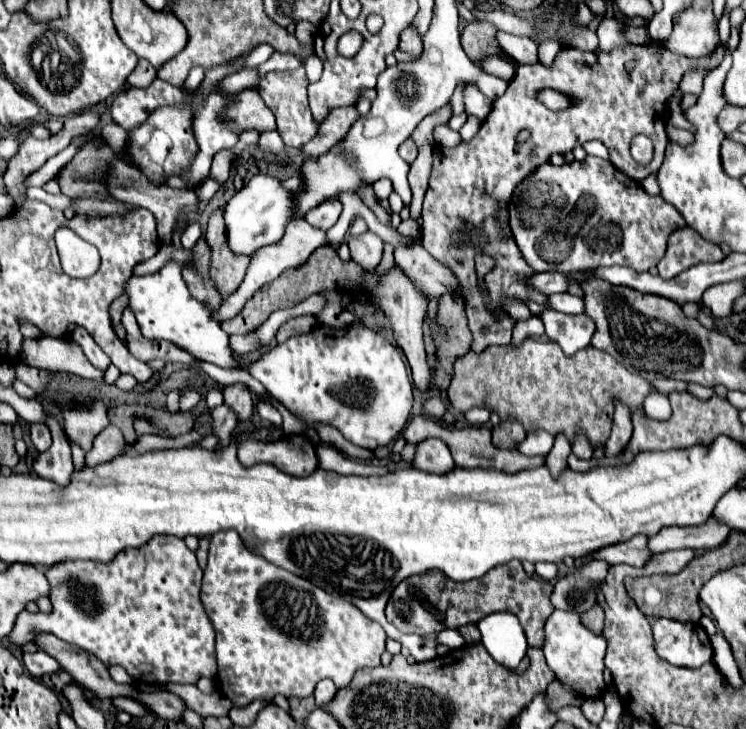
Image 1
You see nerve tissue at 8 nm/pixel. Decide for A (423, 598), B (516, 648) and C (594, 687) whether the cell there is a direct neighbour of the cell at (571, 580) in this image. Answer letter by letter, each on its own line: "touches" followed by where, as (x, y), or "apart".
A: touches (550, 595)
B: apart
C: touches (568, 610)

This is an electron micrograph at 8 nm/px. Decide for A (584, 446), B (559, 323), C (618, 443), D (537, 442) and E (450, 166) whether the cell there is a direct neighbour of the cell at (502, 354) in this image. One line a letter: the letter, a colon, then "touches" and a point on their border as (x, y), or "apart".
A: touches (586, 436)
B: touches (562, 349)
C: touches (611, 414)
D: touches (543, 429)
E: touches (489, 346)

